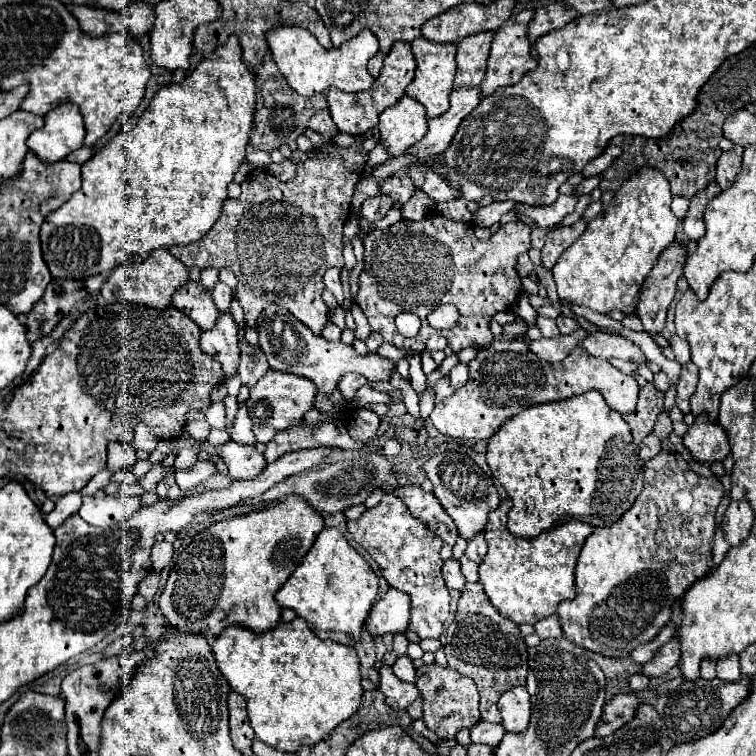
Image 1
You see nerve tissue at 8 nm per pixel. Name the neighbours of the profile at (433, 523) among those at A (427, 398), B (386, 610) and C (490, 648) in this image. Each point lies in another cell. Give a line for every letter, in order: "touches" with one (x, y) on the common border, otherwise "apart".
A: apart
B: apart
C: apart

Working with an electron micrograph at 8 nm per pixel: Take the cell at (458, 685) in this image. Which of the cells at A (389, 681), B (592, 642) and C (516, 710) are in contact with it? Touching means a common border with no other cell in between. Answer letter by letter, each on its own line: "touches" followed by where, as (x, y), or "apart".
A: touches (417, 688)
B: apart
C: apart

